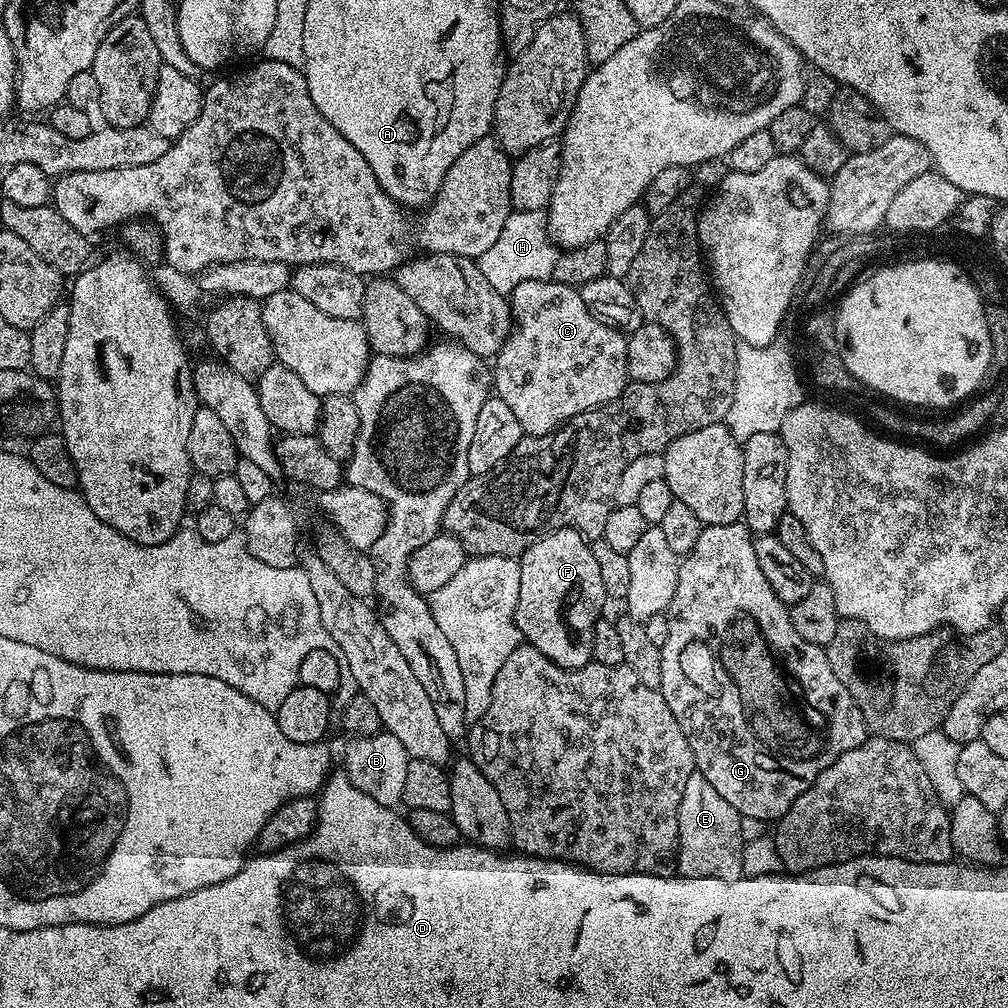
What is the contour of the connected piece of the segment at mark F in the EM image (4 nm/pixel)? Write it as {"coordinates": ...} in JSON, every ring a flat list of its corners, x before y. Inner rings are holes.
{"coordinates":[[559,528,539,536,518,559,517,633,558,666,586,666,592,660,594,626,606,605,602,574,591,543,578,530]]}

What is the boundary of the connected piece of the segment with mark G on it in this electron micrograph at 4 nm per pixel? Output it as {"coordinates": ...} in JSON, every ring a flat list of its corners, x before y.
{"coordinates":[[737,522,704,525,702,534,698,534,694,550,690,550,681,559,678,586,674,590,674,598,668,604,667,616,669,630,665,644,660,646,662,678,658,690,662,698,666,698,666,706,670,706,670,714,674,714,678,726,682,726,686,742,690,742,695,771,701,772,706,782,710,782,710,786,714,786,714,790,718,790,718,794,722,794,722,798,726,798,726,802,730,802,730,806,734,806,734,810,738,810,741,816,765,822,780,821,786,810,790,810,798,794,806,791,818,778,818,774,826,770,826,766,834,763,846,750,854,750,854,746,862,746,862,742,868,739,870,733,862,718,862,710,858,710,854,698,850,698,850,690,846,690,846,686,838,682,834,670,830,670,827,651,821,645,806,643,802,634,794,630,789,605,781,602,778,594,770,590,770,582,766,582,762,566,758,566,758,554,754,554,754,534,747,524]]}

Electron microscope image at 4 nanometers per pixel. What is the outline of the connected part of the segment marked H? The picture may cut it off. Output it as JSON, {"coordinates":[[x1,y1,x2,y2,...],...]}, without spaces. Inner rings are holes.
{"coordinates":[[512,211,506,218,506,226,502,226,502,234,498,234,498,242,486,250,478,258,482,278,498,290,498,294,511,297,514,286,521,282,550,280,554,274,554,262,558,255,558,246,552,241,548,232,548,217,543,211]]}

